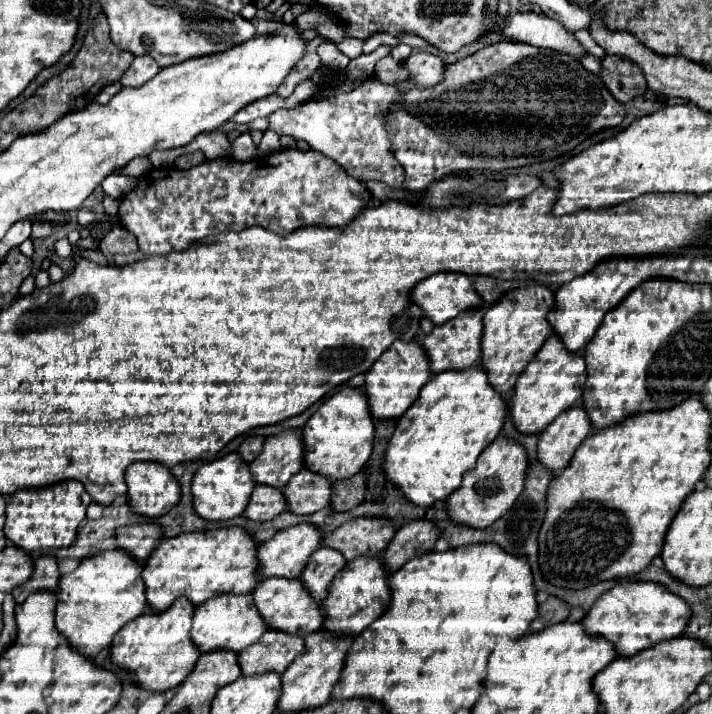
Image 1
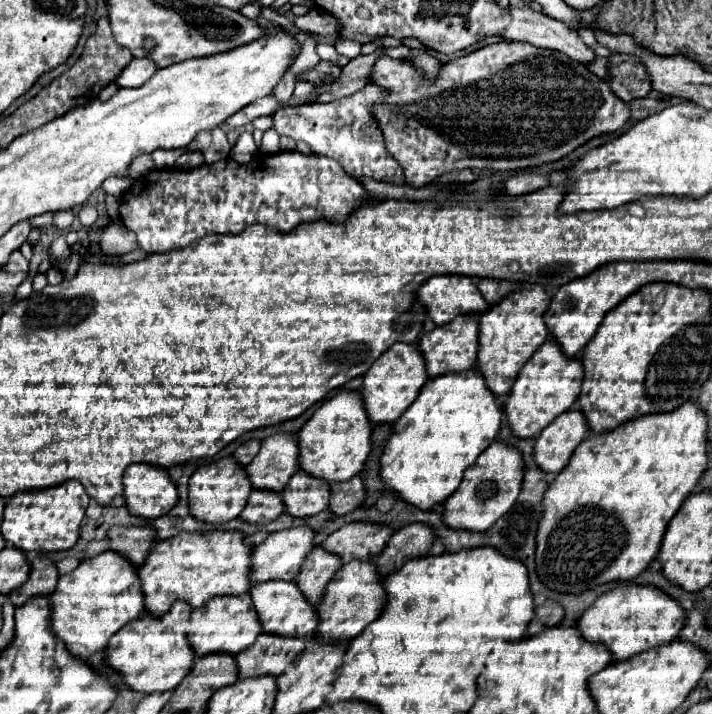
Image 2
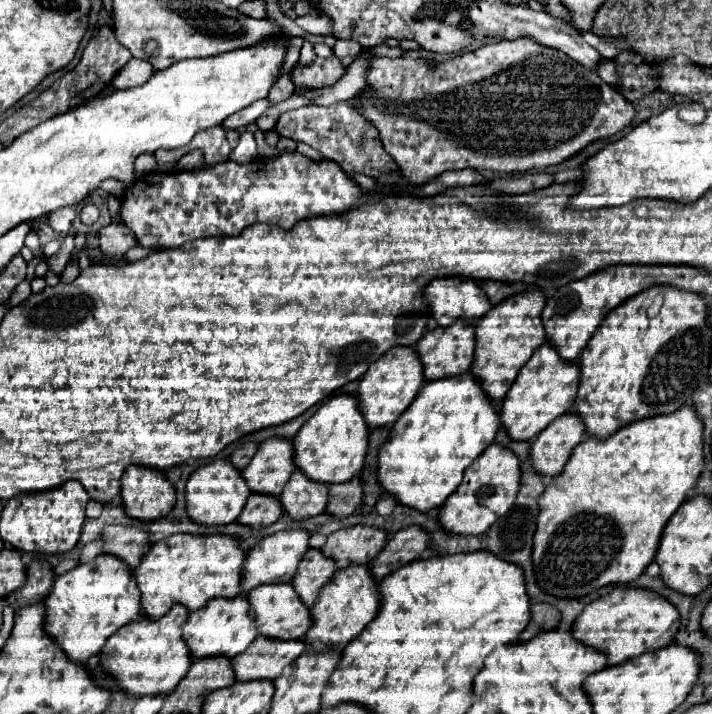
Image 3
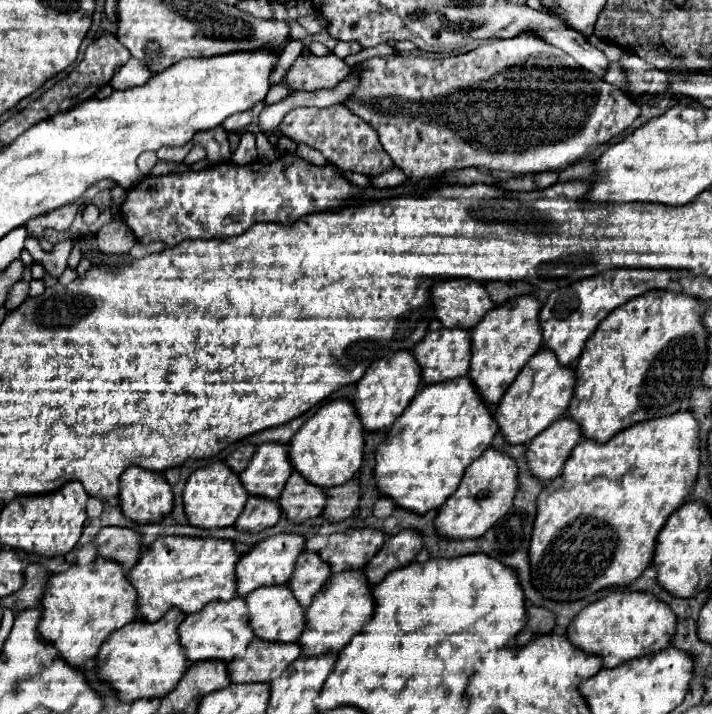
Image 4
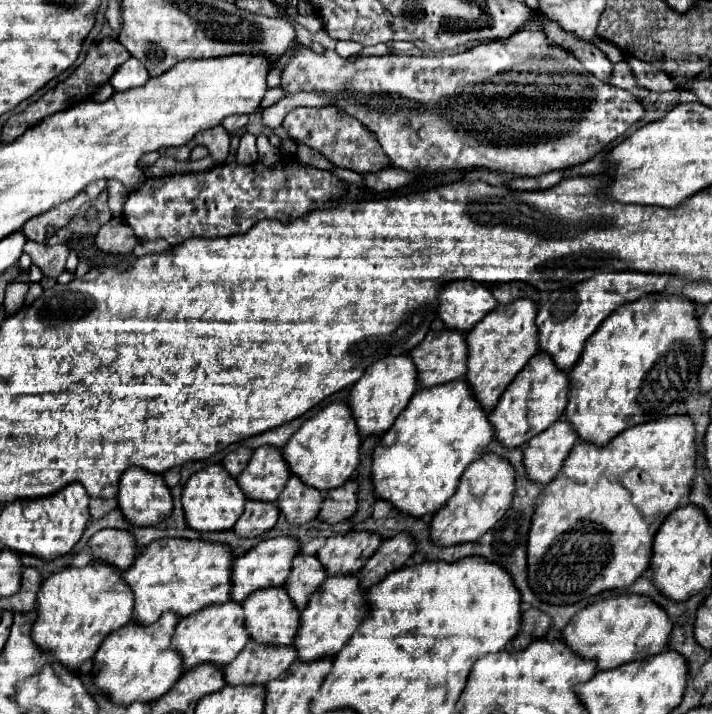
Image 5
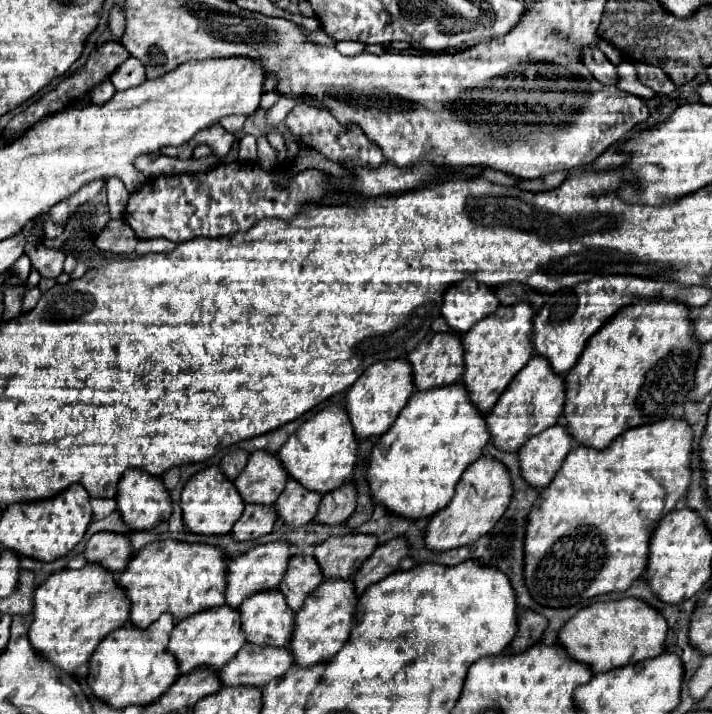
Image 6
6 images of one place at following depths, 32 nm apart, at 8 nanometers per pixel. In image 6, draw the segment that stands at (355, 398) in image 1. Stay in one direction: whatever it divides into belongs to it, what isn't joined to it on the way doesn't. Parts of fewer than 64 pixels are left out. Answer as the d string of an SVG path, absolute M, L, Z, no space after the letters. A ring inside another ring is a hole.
M326 406L318 414L314 414L310 420L306 420L280 448L278 456L288 472L290 478L300 480L306 488L312 488L320 494L326 494L330 490L340 488L356 466L356 450L358 450L358 438L354 434L354 426L350 422L350 416L340 406Z

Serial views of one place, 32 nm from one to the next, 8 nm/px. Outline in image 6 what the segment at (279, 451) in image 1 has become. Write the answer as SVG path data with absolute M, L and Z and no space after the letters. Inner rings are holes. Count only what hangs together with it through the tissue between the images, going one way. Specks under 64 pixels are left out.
M256 450L234 480L244 502L274 504L288 482L288 472L276 452Z

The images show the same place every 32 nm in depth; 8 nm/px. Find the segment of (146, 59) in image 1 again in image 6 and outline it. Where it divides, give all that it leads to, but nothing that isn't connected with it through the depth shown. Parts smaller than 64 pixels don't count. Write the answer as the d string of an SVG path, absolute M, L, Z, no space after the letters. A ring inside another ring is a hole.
M130 56L124 64L120 64L120 68L116 68L116 72L110 76L110 82L114 84L116 90L128 90L144 84L146 82L144 64Z

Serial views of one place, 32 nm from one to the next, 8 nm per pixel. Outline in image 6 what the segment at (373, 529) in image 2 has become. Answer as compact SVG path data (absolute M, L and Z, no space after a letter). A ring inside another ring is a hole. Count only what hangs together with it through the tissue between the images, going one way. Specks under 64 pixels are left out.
M346 534L332 536L322 542L314 556L326 578L330 576L354 576L356 570L372 556L378 546L378 538L372 534Z

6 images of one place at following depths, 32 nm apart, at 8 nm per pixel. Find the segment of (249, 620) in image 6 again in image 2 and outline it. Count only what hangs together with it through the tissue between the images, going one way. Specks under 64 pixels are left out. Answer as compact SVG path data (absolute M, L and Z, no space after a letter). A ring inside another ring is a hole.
M268 580L260 582L250 592L254 608L260 616L260 622L264 624L264 632L276 632L276 634L288 634L288 636L308 636L316 630L320 624L320 616L316 612L316 606L308 602L308 598L300 592L298 584L292 580Z

